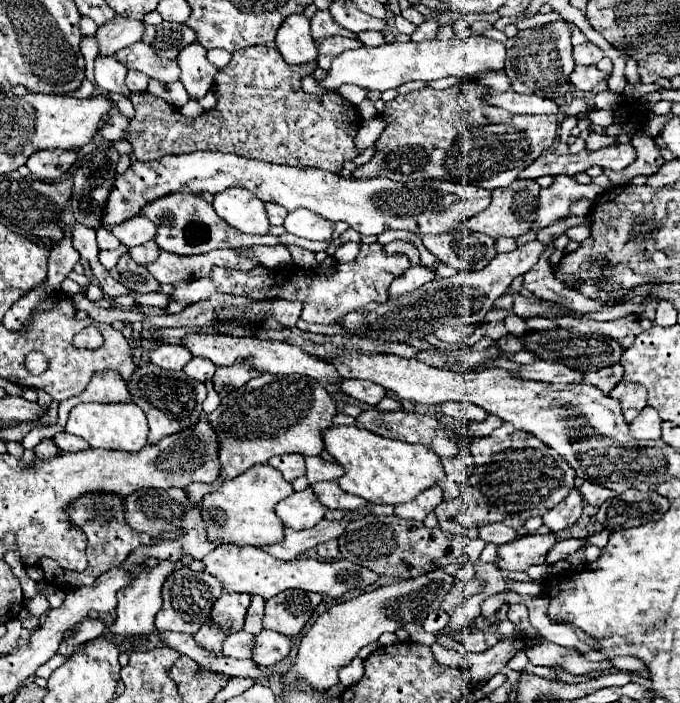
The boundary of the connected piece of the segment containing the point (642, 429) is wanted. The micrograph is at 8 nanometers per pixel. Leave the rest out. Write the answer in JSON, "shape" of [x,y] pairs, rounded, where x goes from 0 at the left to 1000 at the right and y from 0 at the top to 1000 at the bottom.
{"shape":[[[947,579],[941,590],[926,602],[929,622],[935,624],[971,624],[974,616],[974,596],[959,579]]]}

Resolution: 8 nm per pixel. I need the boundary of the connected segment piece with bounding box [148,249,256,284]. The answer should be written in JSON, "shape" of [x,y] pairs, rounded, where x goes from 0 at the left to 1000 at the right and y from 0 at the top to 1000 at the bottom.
{"shape":[[[338,354],[309,357],[300,363],[259,363],[238,357],[232,371],[218,377],[218,385],[232,403],[256,404],[268,397],[294,397],[306,391],[318,377],[359,385],[376,380],[376,371],[365,371],[365,366]]]}

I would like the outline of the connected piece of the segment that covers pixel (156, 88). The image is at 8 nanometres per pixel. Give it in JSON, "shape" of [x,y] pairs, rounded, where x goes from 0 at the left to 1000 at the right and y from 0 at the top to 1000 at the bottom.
{"shape":[[[221,112],[215,132],[226,135],[226,138],[232,138],[232,141],[238,141],[247,149],[256,149],[262,155],[276,147],[276,135],[271,132],[271,124],[265,121],[265,115],[259,115],[259,118],[235,118],[229,112]]]}

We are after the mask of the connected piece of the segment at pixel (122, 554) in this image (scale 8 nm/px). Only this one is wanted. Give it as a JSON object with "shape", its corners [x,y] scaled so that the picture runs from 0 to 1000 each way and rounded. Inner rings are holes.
{"shape":[[[150,698],[124,701],[100,718],[97,730],[106,738],[106,744],[115,747],[129,764],[129,807],[121,815],[106,815],[106,812],[91,809],[79,795],[62,792],[59,795],[59,809],[65,812],[65,826],[74,829],[74,832],[82,832],[82,838],[103,841],[109,835],[135,832],[150,815],[156,815],[165,807],[174,807],[188,792],[188,787],[194,781],[200,781],[206,775],[218,775],[224,770],[221,761],[203,758],[185,744],[182,707],[176,707],[171,701],[150,701]]]}

